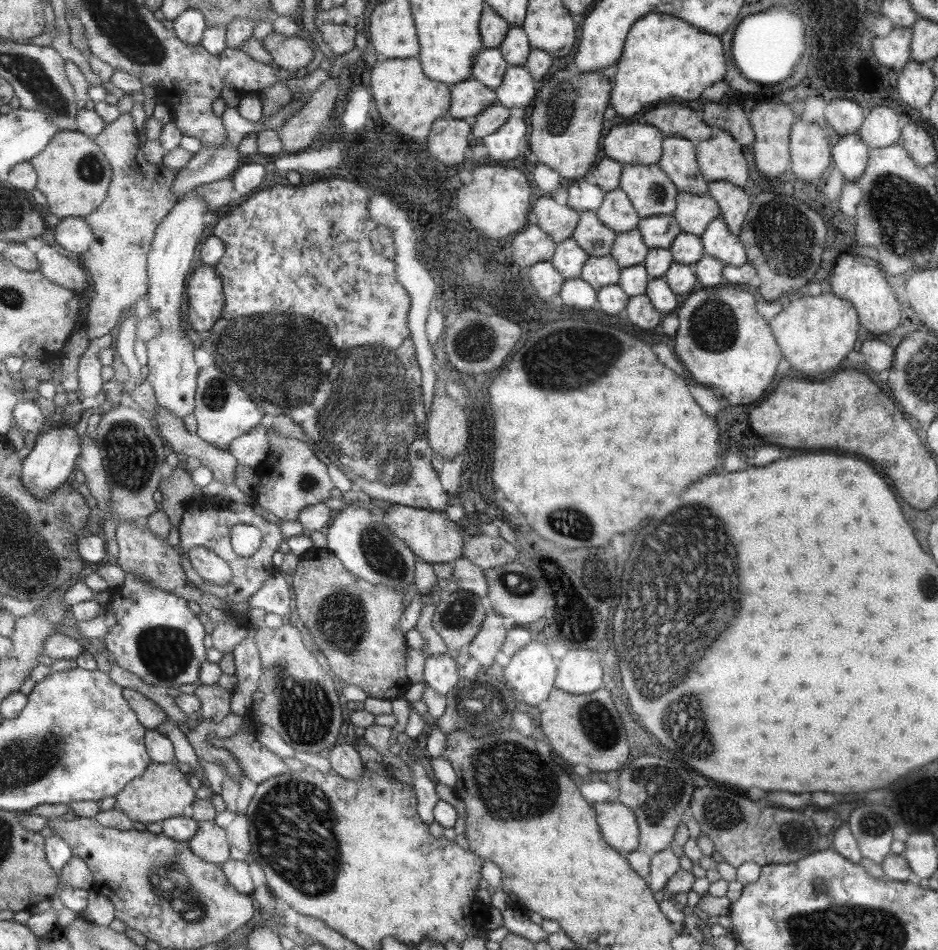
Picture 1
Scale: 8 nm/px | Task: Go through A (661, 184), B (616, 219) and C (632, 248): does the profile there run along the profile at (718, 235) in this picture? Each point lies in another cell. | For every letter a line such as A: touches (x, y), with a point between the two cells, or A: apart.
A: apart
B: apart
C: apart

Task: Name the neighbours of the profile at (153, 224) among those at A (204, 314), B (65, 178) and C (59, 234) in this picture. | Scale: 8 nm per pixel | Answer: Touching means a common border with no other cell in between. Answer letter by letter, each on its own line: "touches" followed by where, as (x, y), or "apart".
A: apart
B: touches (112, 175)
C: touches (93, 232)

